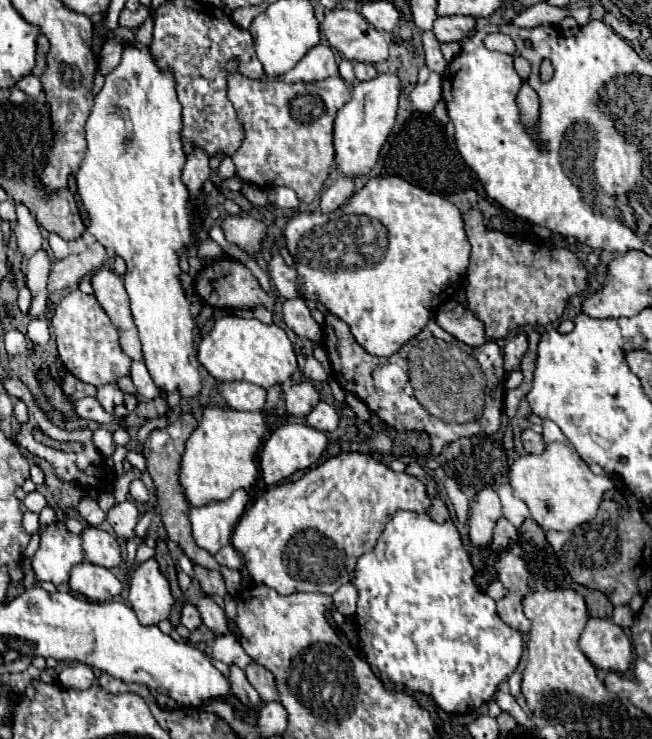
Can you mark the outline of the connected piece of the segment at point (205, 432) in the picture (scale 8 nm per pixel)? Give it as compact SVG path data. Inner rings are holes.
M206 408L198 428L190 434L186 442L186 452L180 462L180 486L190 506L206 506L212 502L222 502L232 496L232 492L244 488L248 490L258 476L256 454L266 432L262 412L240 412Z

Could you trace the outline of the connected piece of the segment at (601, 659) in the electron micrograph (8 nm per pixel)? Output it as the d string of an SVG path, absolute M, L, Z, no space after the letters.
M590 618L578 646L596 668L624 674L632 664L630 640L610 618Z

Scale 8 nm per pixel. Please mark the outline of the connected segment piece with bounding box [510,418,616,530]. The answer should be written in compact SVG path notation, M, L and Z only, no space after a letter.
M544 418L542 428L542 438L546 442L544 454L518 458L510 468L510 486L514 488L514 496L526 502L532 520L536 520L542 530L572 530L596 516L596 508L600 506L604 492L616 490L616 484L606 474L592 474L552 420Z

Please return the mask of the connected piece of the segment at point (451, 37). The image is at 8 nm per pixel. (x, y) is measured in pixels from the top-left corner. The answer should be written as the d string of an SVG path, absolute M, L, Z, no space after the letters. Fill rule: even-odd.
M444 16L436 18L432 32L440 42L460 42L474 30L476 18L472 16Z

